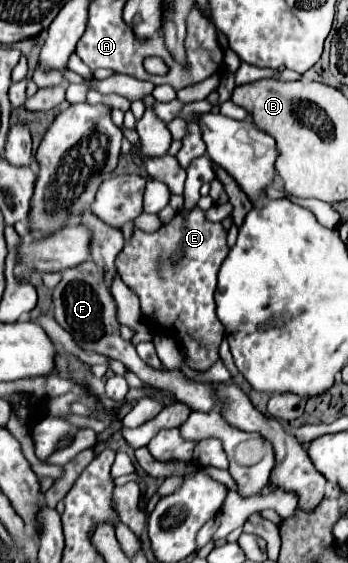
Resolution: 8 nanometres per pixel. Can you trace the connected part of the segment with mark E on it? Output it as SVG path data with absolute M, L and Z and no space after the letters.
M193 207L191 211L179 211L155 233L133 227L131 237L115 259L121 279L139 297L143 319L155 331L167 333L185 351L187 367L195 371L207 371L219 361L219 345L225 329L217 321L213 293L217 271L227 253L227 229L221 223L209 221L199 207Z

